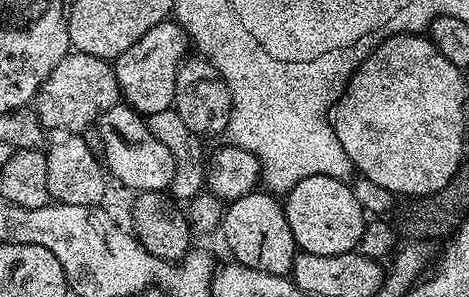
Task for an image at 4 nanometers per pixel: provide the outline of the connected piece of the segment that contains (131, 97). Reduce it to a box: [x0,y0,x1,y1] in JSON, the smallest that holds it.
[115,21,190,117]

